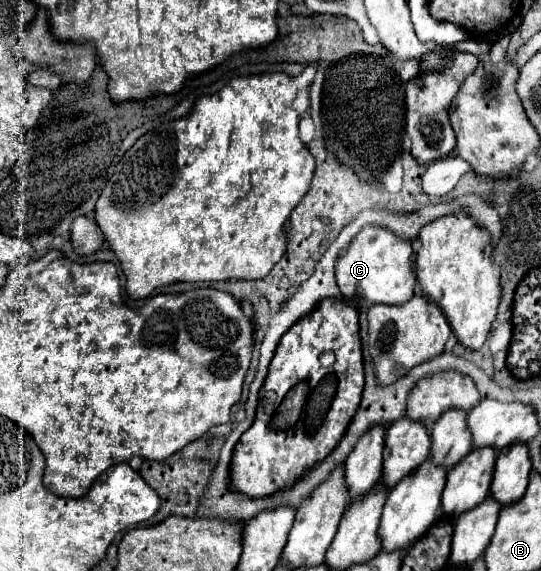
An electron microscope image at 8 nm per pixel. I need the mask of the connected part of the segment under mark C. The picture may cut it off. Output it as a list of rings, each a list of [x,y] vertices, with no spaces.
[[[379,224],[365,226],[347,246],[347,250],[337,258],[335,276],[341,294],[349,300],[359,300],[367,306],[371,304],[399,306],[407,302],[415,294],[417,286],[411,256],[413,256],[411,240],[399,238],[397,234]]]

